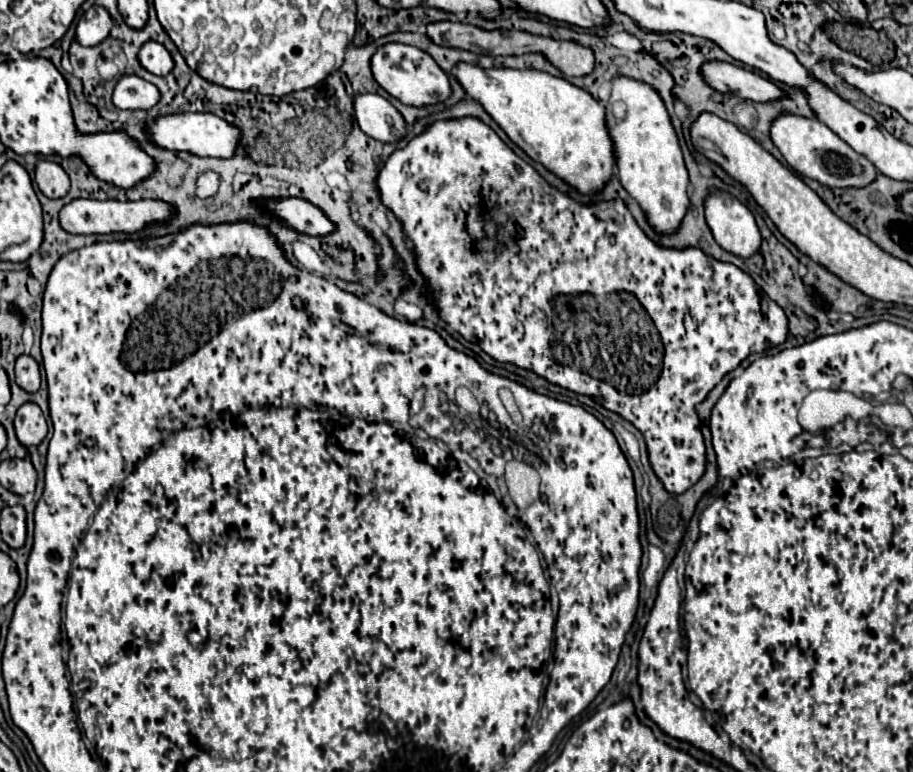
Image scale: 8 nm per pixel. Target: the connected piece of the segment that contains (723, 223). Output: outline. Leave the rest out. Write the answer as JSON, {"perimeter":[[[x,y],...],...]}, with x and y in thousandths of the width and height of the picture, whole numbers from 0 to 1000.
{"perimeter":[[[782,246],[771,259],[773,288],[784,308],[784,313],[806,329],[824,332],[832,316],[832,298],[824,275],[804,254],[791,246]]]}

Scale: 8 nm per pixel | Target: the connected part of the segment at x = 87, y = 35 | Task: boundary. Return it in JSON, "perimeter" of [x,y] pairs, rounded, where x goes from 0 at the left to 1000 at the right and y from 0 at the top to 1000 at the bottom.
{"perimeter":[[[101,8],[83,31],[83,52],[90,60],[110,57],[123,39],[123,23],[112,8]]]}

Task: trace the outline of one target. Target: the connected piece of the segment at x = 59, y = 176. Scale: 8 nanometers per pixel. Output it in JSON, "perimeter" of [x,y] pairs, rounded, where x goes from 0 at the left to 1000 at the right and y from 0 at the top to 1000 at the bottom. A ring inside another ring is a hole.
{"perimeter":[[[44,207],[39,215],[39,238],[53,256],[68,256],[77,246],[77,231],[70,218],[55,207]]]}

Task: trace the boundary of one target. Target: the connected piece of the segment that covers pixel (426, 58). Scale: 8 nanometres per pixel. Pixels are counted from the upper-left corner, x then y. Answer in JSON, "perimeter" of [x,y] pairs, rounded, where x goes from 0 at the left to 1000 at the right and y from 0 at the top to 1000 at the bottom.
{"perimeter":[[[427,54],[412,65],[405,80],[410,104],[432,127],[436,127],[440,135],[447,137],[469,137],[484,132],[493,124],[493,106],[491,98],[482,91],[482,85],[473,78],[471,70],[462,67],[460,62]]]}

